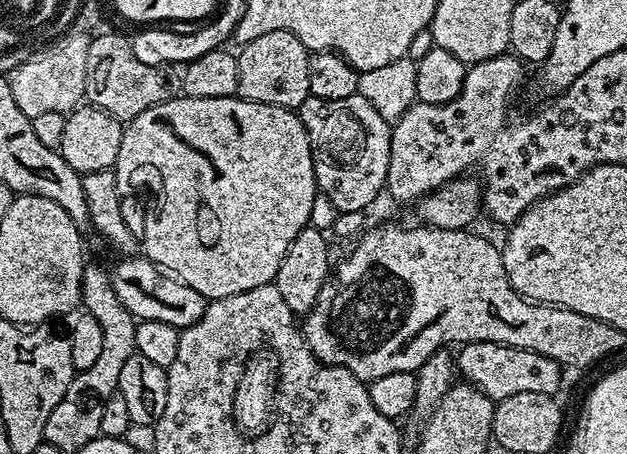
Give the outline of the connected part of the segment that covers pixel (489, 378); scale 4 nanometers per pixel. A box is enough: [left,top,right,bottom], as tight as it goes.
[455,342,562,403]

